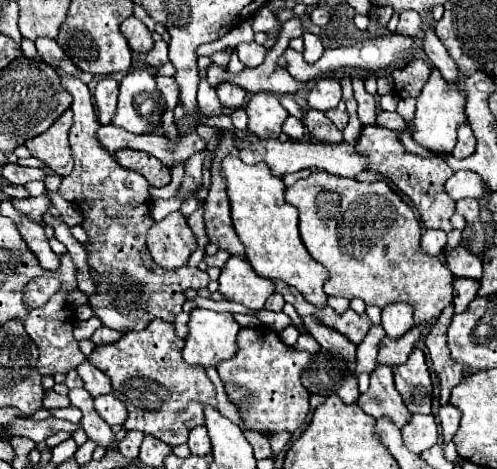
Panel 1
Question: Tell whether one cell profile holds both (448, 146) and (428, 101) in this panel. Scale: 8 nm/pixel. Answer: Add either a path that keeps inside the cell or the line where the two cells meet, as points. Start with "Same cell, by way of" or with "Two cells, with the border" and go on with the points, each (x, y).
Same cell, by way of (440, 122)

